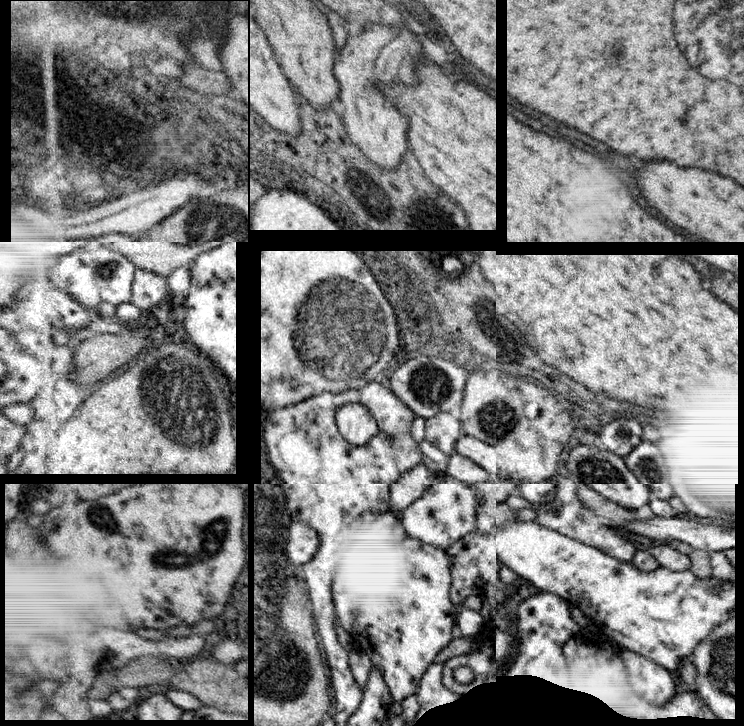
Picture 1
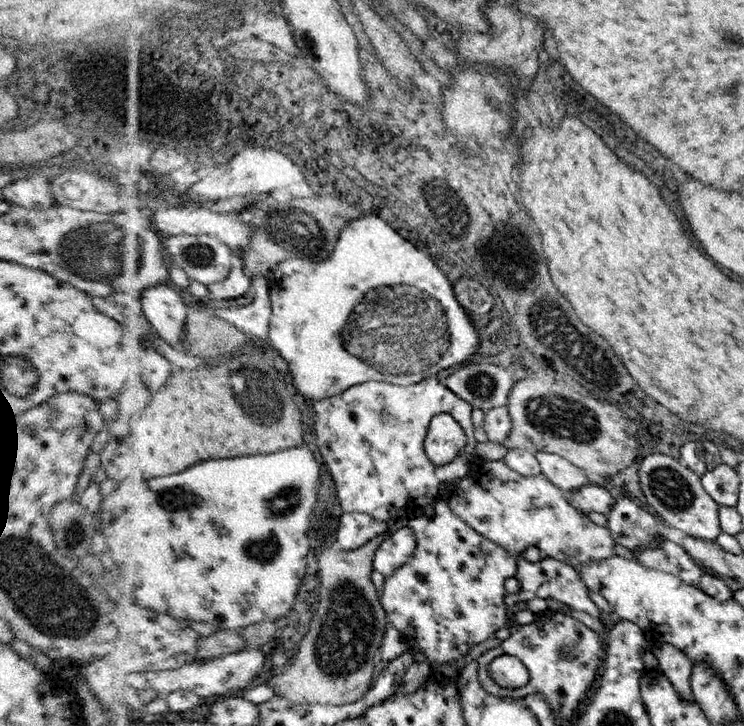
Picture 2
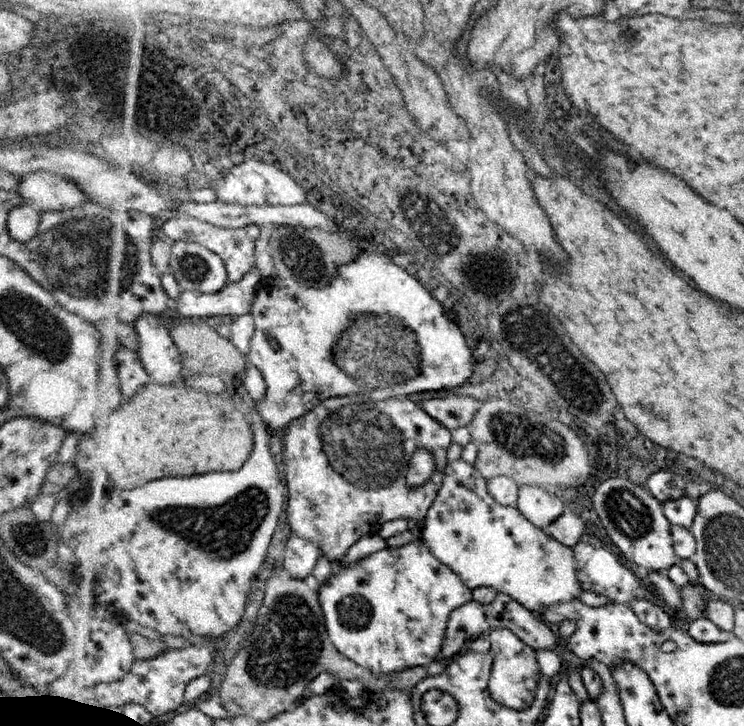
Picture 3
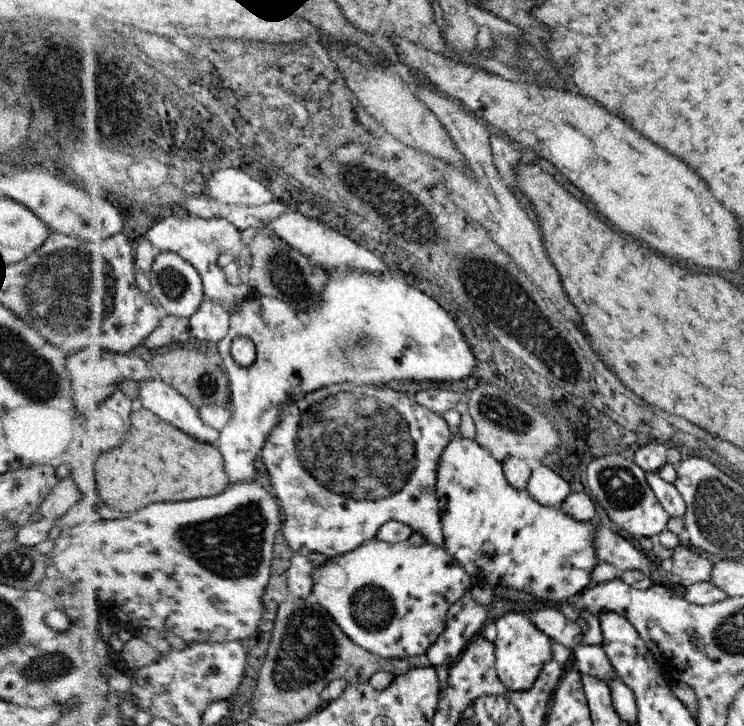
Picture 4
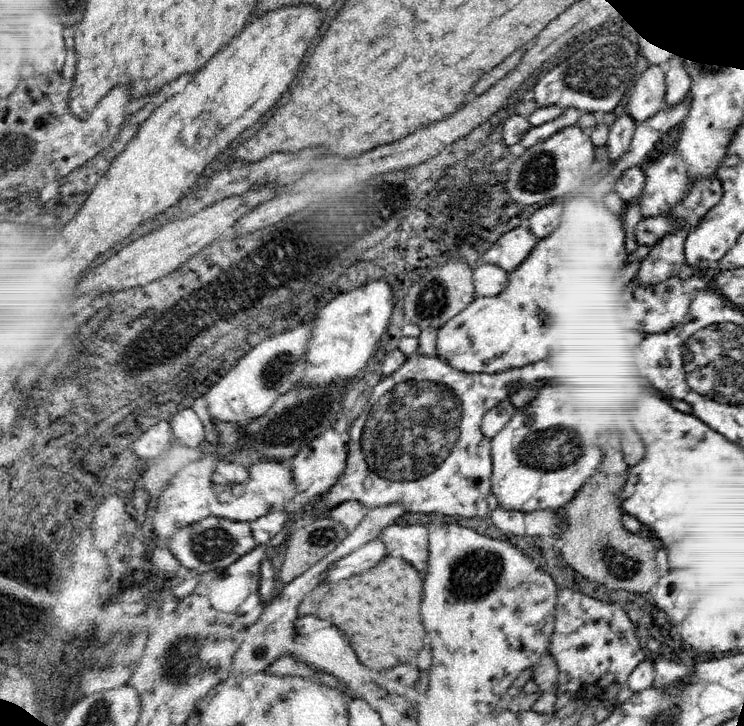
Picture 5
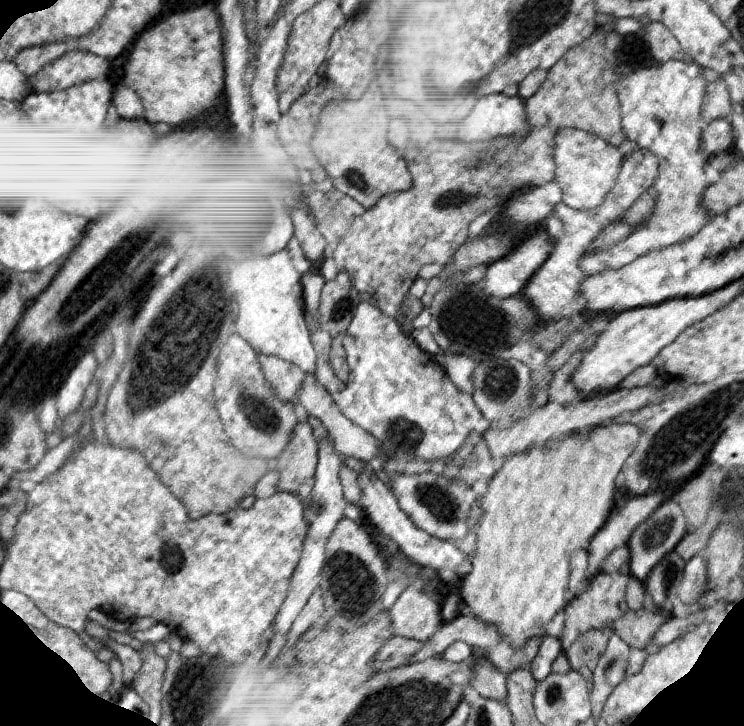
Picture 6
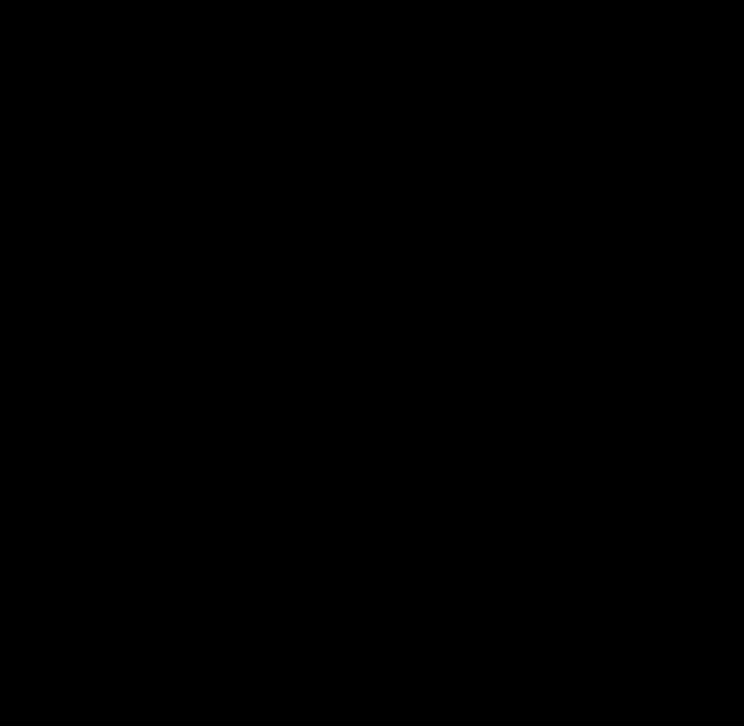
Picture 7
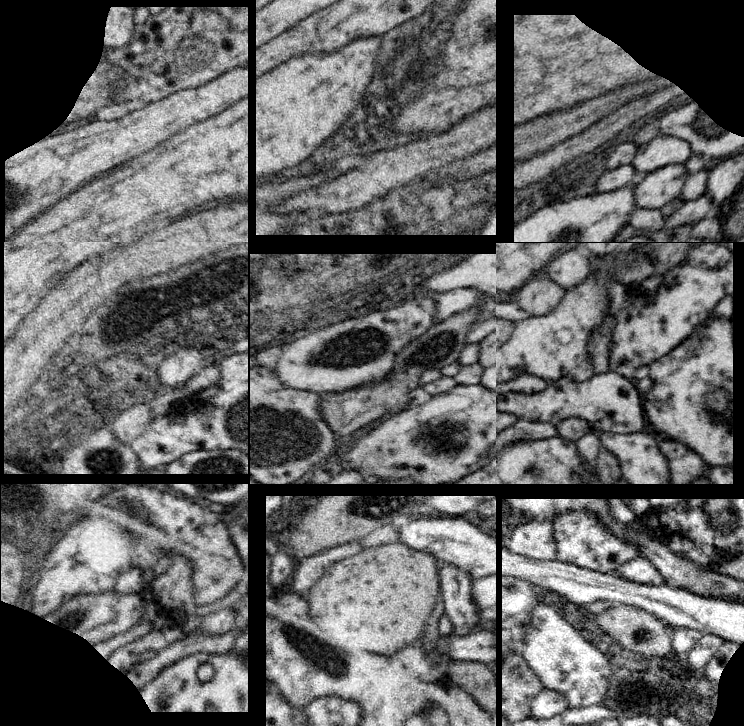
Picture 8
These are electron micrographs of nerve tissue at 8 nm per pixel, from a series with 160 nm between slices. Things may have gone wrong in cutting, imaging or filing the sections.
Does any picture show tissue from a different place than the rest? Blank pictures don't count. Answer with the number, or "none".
6

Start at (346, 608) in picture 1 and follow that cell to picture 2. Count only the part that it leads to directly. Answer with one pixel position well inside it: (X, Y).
(400, 543)

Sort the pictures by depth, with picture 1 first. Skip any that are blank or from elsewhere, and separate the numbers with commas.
1, 2, 3, 4, 5, 8

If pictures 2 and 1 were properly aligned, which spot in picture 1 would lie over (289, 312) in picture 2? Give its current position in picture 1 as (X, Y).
(207, 307)

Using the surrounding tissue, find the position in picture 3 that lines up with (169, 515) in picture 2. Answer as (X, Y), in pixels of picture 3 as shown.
(126, 528)

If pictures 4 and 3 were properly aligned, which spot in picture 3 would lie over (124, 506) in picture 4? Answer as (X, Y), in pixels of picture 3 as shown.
(133, 480)

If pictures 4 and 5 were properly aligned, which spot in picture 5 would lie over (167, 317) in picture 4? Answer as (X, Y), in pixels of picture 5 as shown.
(246, 563)

